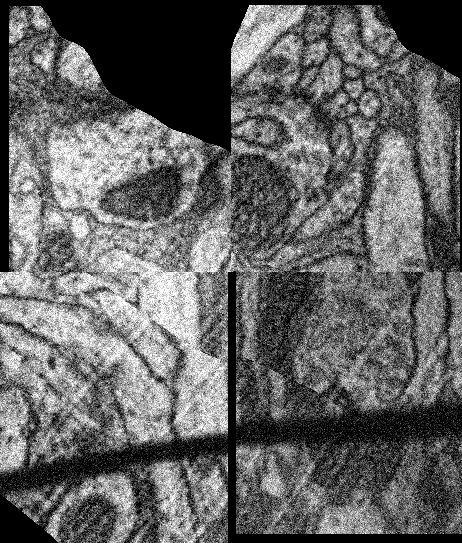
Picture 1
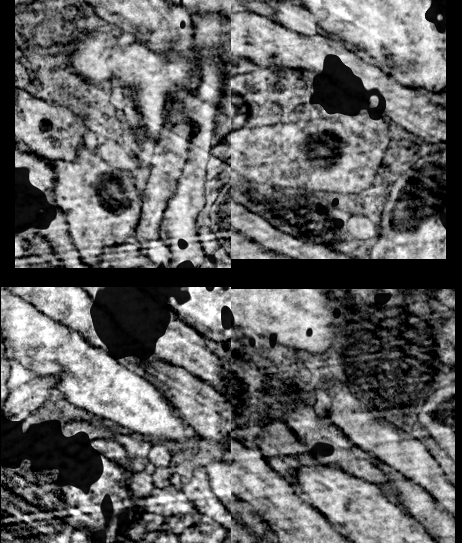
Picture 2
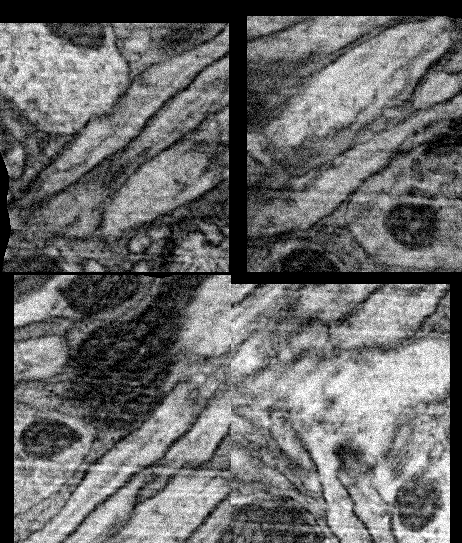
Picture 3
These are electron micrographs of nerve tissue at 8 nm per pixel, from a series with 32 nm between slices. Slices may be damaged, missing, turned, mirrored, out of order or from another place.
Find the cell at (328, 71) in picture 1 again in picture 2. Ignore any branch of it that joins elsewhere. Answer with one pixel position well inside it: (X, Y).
(167, 501)

